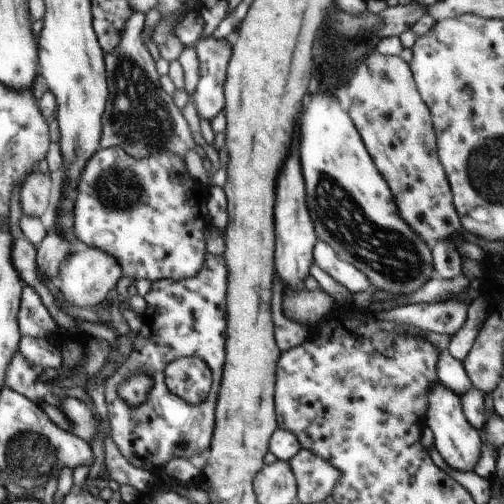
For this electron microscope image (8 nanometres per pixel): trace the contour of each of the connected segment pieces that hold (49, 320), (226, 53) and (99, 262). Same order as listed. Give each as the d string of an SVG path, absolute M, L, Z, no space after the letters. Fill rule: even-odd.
M25 284L21 293L17 322L21 338L24 336L40 339L50 338L51 333L58 328L40 296Z
M210 35L200 38L195 48L200 80L192 98L200 119L212 121L225 106L223 87L232 44L226 38L216 40Z
M89 247L86 250L71 253L60 264L57 278L54 278L53 282L58 287L62 300L72 308L94 309L104 302L111 290L116 288L122 276L120 266L112 256Z

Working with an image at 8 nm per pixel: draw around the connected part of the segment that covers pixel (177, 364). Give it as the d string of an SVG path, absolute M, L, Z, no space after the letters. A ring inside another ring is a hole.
M183 357L170 362L165 369L166 387L190 405L200 405L211 390L210 368L197 357Z

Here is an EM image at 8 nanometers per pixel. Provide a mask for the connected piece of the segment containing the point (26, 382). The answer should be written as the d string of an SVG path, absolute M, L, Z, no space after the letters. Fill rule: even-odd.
M18 352L8 366L5 386L41 406L44 400L35 395L35 382L43 370L41 367L32 367L27 364Z

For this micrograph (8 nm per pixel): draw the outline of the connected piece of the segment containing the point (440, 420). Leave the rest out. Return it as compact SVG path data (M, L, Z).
M433 383L427 391L427 420L426 425L434 433L436 451L442 456L446 464L460 471L487 471L486 465L480 464L481 439L467 421L461 406L461 396L442 384Z

